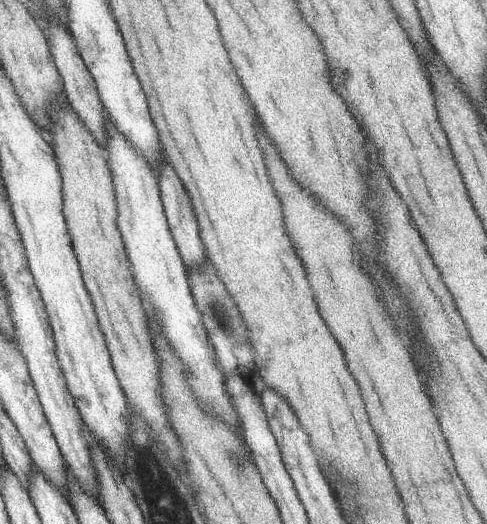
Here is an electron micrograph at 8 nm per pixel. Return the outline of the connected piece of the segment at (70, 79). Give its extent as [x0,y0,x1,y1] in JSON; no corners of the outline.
[40,21,108,150]

